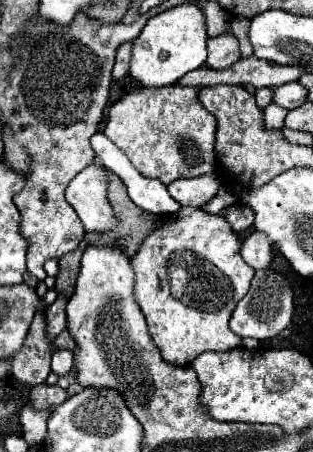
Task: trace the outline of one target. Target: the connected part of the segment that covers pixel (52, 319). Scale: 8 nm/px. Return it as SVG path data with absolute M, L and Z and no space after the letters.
M57 296L57 300L47 308L45 318L47 318L47 340L53 342L57 338L57 334L67 326L67 316L65 316L65 306L67 306L67 298Z

